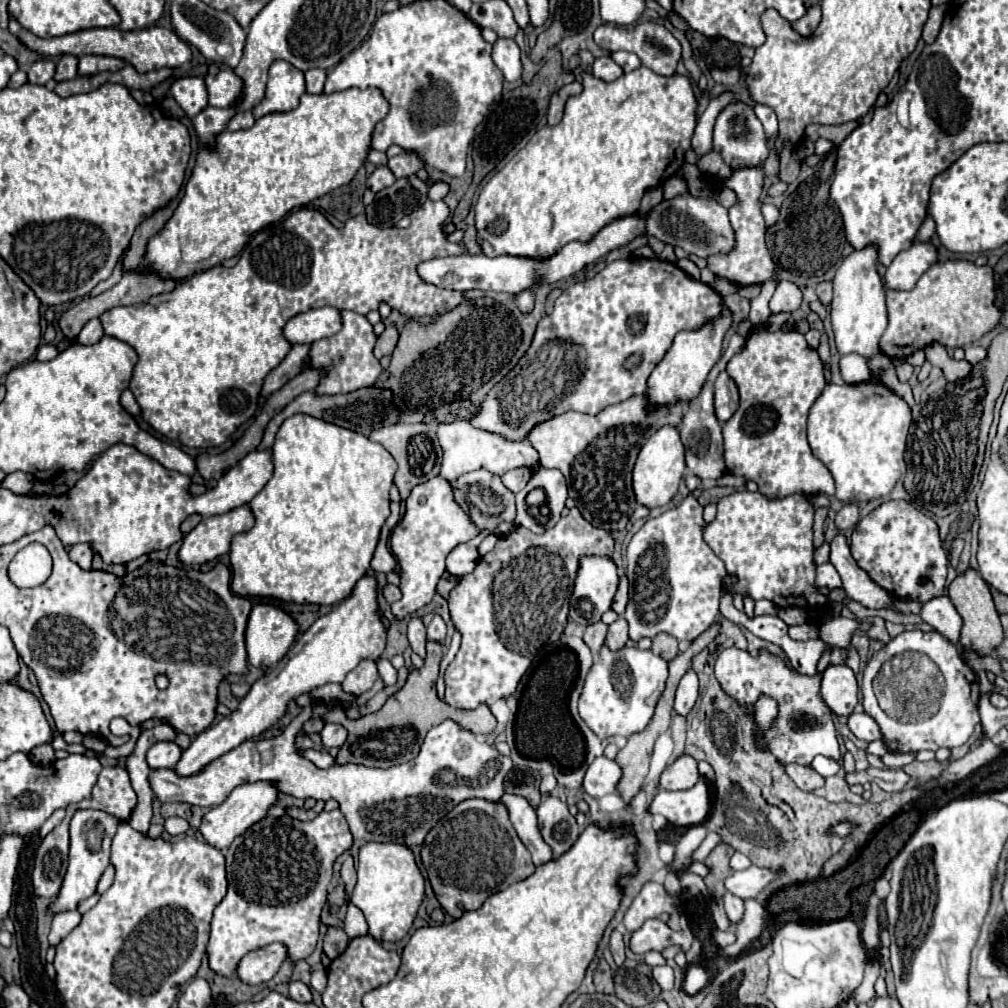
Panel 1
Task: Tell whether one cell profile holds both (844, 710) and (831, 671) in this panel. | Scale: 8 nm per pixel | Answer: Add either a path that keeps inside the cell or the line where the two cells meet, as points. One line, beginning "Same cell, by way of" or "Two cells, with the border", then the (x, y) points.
Same cell, by way of (835, 702)

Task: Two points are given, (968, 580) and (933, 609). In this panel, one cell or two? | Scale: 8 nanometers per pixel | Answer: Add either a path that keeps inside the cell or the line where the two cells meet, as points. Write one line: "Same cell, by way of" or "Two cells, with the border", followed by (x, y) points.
Two cells, with the border (948, 596), (963, 620), (958, 645)

